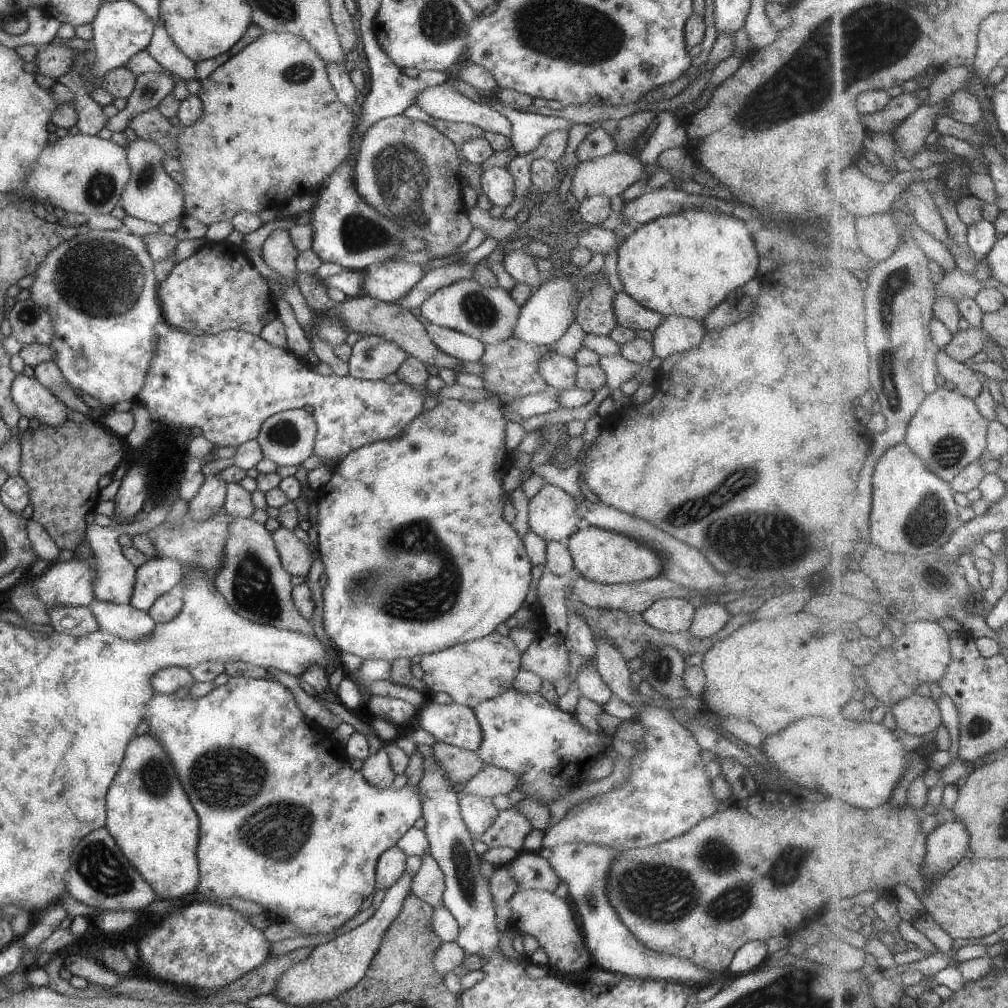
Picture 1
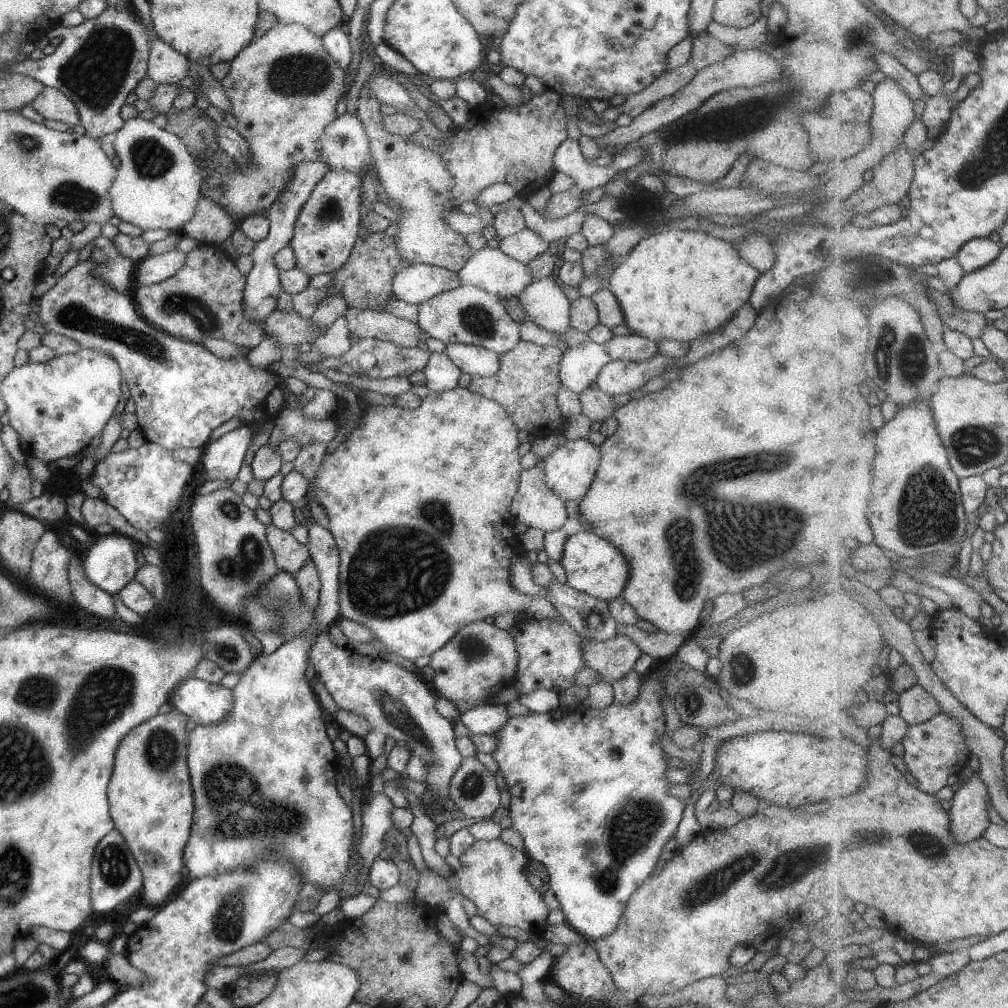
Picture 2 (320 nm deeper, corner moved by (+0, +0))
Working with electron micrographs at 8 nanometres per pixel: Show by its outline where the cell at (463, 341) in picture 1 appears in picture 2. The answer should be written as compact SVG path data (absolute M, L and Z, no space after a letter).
M462 343L445 344L442 352L460 372L473 376L491 376L499 368L497 353L476 345Z

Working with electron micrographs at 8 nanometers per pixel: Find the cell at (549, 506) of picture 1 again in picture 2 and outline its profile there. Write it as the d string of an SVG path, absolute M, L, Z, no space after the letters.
M541 464L521 471L509 514L514 523L541 530L544 534L561 529L567 518L563 500L545 486Z

